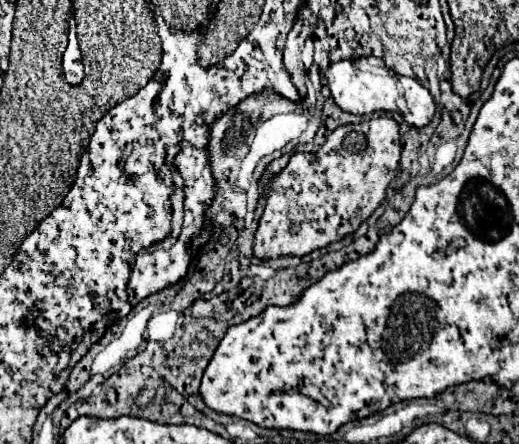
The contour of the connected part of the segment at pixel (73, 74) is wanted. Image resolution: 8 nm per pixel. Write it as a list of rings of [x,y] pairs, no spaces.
[[[72,19],[68,29],[68,47],[62,55],[62,67],[64,67],[64,77],[70,85],[80,85],[84,79],[82,71],[82,53],[78,47],[78,36],[76,32],[76,22]]]

